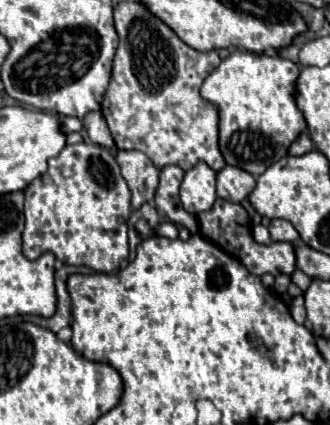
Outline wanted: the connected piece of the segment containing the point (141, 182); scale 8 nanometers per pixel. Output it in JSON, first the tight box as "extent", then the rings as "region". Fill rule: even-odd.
{"extent":[116,150,160,210],"region":[[[120,150],[116,160],[132,192],[130,206],[136,210],[144,202],[150,202],[154,198],[154,192],[158,186],[158,174],[160,174],[154,168],[152,160],[144,152],[138,152],[138,150]]]}

